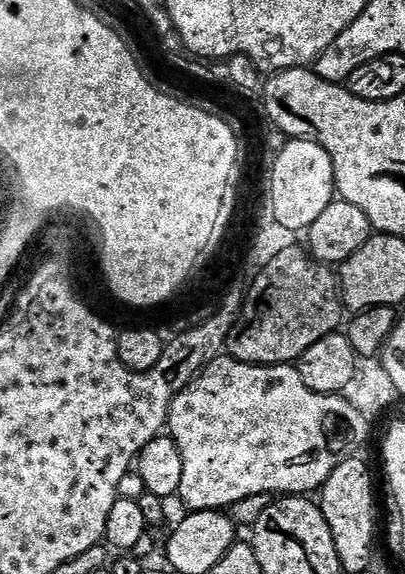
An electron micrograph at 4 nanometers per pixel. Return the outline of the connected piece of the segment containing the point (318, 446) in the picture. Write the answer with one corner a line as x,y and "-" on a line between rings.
221,356
208,363
203,370
197,374
182,392
176,394
172,406
168,410
167,433
178,444
178,452
182,452
182,484
180,485
179,501
188,505
189,511
218,510
223,511
230,508
238,500
246,500
246,496
255,494
268,494
271,496
308,496
319,491
324,482
332,475
334,468
342,464
348,458
359,455
364,441
368,438
369,419
365,418
354,404
350,404
344,397
338,394
319,394
310,392
306,384
302,384
302,376
296,371
295,365
287,366
255,366
249,362
239,362
231,356

